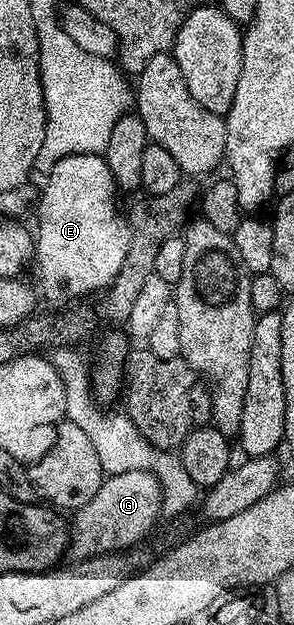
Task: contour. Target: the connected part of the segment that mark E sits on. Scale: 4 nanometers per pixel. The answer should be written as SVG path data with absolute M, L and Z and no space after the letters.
M71 154L53 168L48 169L49 181L41 192L41 201L37 204L37 228L35 227L35 268L41 279L39 292L53 304L65 304L68 300L77 300L80 296L89 296L92 292L104 293L105 289L119 274L123 258L127 258L129 245L129 221L124 211L117 209L119 189L104 155Z

